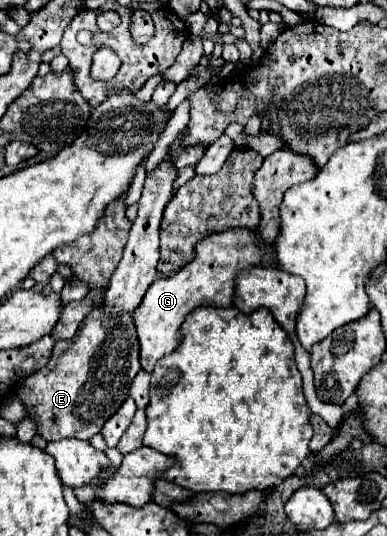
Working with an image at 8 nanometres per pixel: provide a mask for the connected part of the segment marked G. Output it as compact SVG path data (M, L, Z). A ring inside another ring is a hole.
M234 228L206 236L202 242L196 244L194 250L194 260L174 276L156 280L146 290L140 306L134 310L142 368L148 372L154 370L160 358L174 352L174 348L178 346L180 324L184 322L188 312L192 312L198 306L232 306L236 292L234 278L246 268L260 264L264 260L264 254L268 252L268 246L260 240L260 234L256 230Z

